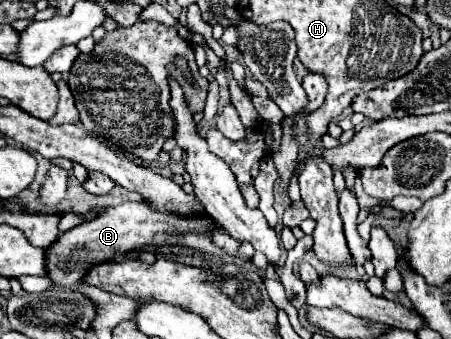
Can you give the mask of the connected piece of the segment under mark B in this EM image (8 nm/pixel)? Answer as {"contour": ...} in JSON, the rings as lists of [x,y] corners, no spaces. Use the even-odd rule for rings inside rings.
{"contour":[[[120,203],[112,209],[102,211],[88,223],[80,223],[74,229],[60,233],[58,239],[46,249],[46,271],[52,287],[72,287],[82,275],[96,263],[124,259],[126,253],[138,251],[144,245],[186,245],[216,253],[218,249],[208,241],[208,221],[176,221],[168,213],[156,213],[148,209],[148,203]]]}

